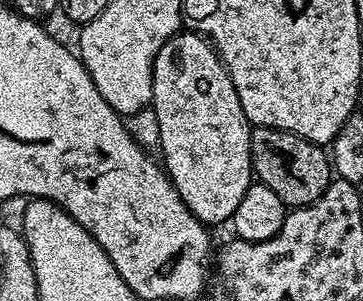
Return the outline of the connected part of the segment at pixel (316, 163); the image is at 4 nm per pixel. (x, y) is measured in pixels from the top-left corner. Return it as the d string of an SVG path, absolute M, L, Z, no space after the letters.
M255 127L251 131L250 166L257 183L274 191L287 209L303 208L316 202L316 198L328 190L332 179L331 157L323 145L279 128Z

